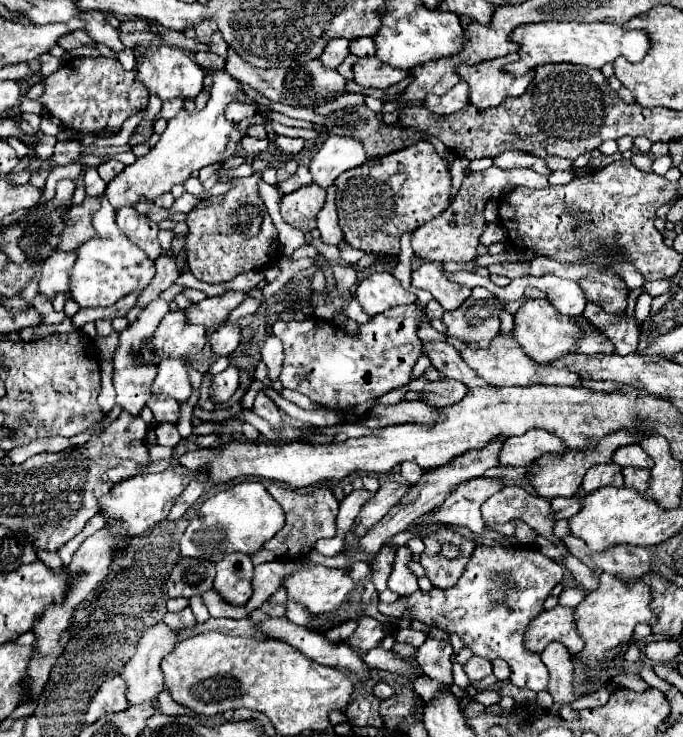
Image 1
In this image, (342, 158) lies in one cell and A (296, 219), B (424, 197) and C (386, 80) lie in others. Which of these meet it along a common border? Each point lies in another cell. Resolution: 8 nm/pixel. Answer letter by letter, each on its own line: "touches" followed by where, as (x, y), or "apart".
A: touches (319, 185)
B: touches (350, 170)
C: apart

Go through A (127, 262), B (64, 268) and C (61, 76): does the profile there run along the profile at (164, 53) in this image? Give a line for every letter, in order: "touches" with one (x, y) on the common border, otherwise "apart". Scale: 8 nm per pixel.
A: apart
B: apart
C: touches (141, 81)

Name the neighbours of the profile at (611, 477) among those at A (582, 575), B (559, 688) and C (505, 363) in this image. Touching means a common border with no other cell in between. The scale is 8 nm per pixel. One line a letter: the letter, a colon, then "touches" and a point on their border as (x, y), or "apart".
A: apart
B: apart
C: apart

